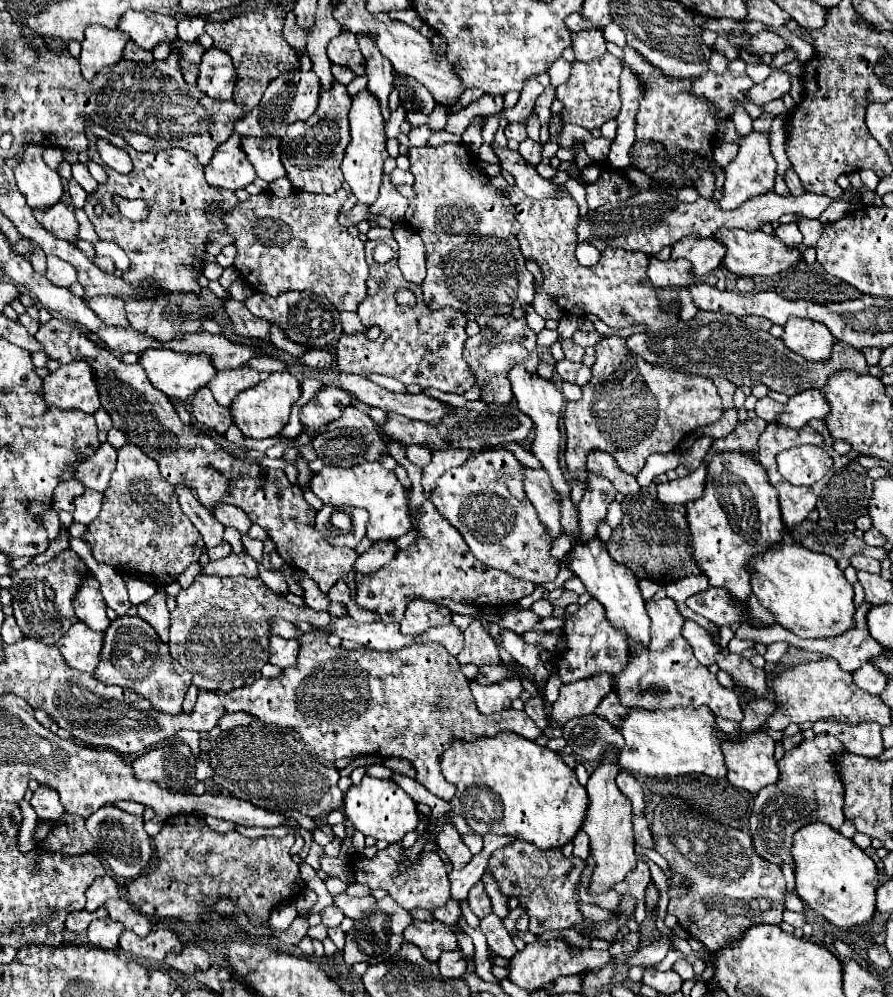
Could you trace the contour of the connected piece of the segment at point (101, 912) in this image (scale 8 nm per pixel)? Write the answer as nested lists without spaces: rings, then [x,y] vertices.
[[[98,908],[96,912],[86,912],[86,910],[76,910],[76,912],[70,912],[68,918],[66,918],[66,928],[72,930],[72,932],[84,932],[88,928],[88,924],[92,920],[98,920],[98,918],[106,918],[108,912],[106,908]]]

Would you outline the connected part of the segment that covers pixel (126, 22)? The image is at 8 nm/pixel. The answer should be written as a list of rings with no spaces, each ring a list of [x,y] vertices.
[[[128,10],[120,18],[118,30],[126,32],[134,44],[144,50],[152,50],[158,42],[174,42],[176,40],[176,18],[162,16],[156,12],[136,12]]]

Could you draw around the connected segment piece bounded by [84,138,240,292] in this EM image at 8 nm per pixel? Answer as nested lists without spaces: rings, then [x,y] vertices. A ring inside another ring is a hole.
[[[124,138],[122,148],[132,154],[134,170],[128,176],[118,174],[116,170],[108,172],[106,184],[98,186],[96,192],[86,198],[86,214],[94,224],[94,230],[100,240],[116,242],[130,258],[130,268],[122,274],[124,282],[130,282],[134,288],[144,288],[144,292],[162,292],[162,290],[192,290],[198,292],[198,278],[202,276],[204,264],[208,262],[208,232],[226,232],[224,216],[240,204],[234,192],[220,192],[204,180],[204,168],[192,156],[192,152],[182,148],[170,148],[164,152],[136,152]],[[112,198],[142,198],[148,204],[148,218],[142,222],[132,222],[120,214]],[[96,200],[102,202],[104,214],[94,214]],[[222,206],[210,216],[206,208]]]

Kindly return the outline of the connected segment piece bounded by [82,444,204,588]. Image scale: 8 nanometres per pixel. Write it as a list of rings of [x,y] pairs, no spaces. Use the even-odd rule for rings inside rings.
[[[132,444],[118,450],[118,466],[104,492],[102,510],[98,518],[88,524],[82,540],[92,546],[92,556],[98,562],[110,564],[118,572],[134,574],[154,588],[176,582],[190,564],[200,560],[204,550],[204,540],[184,516],[174,496],[174,486],[160,476],[156,460]]]

